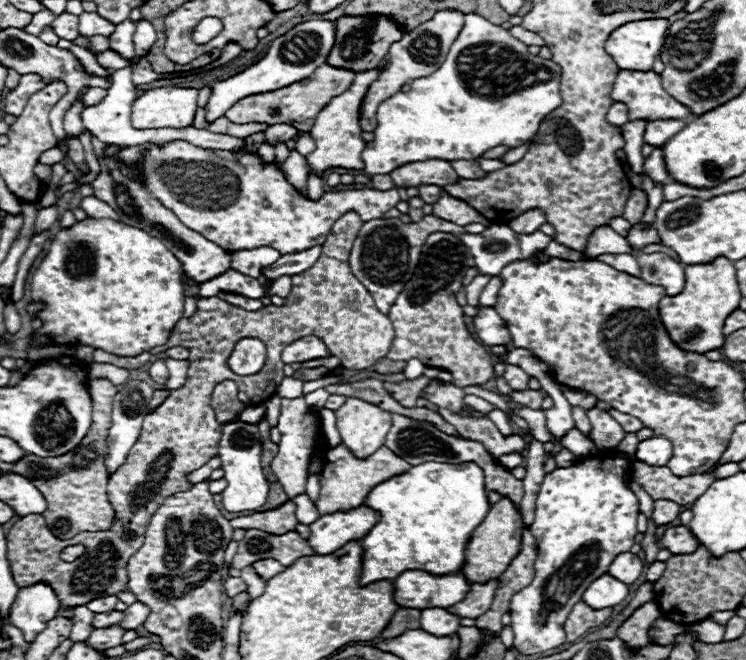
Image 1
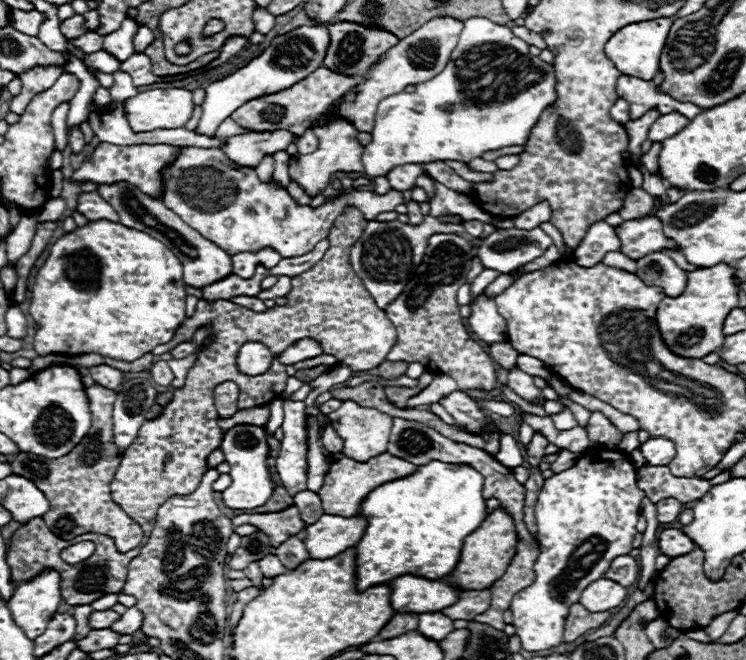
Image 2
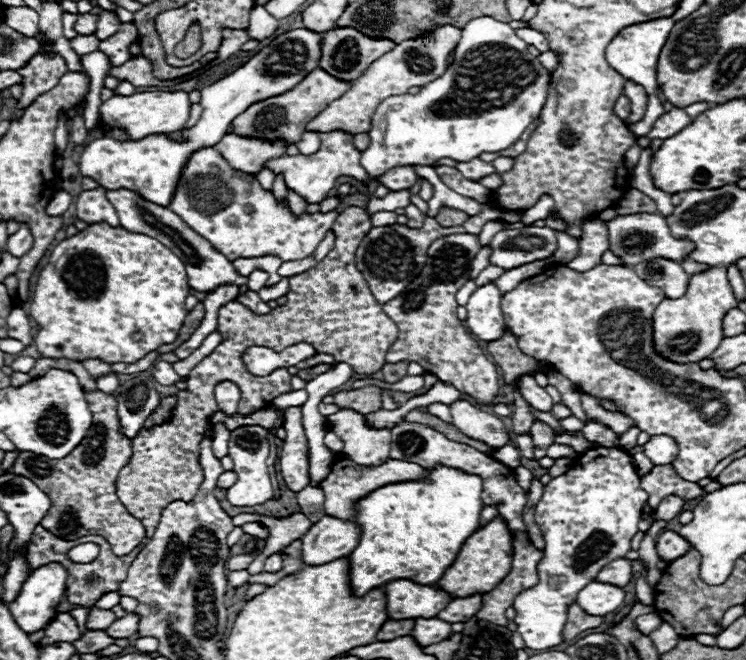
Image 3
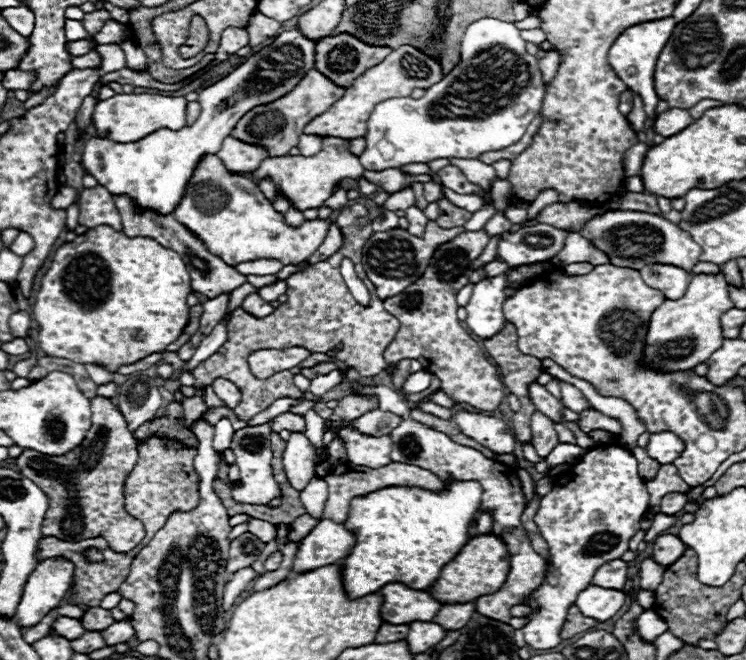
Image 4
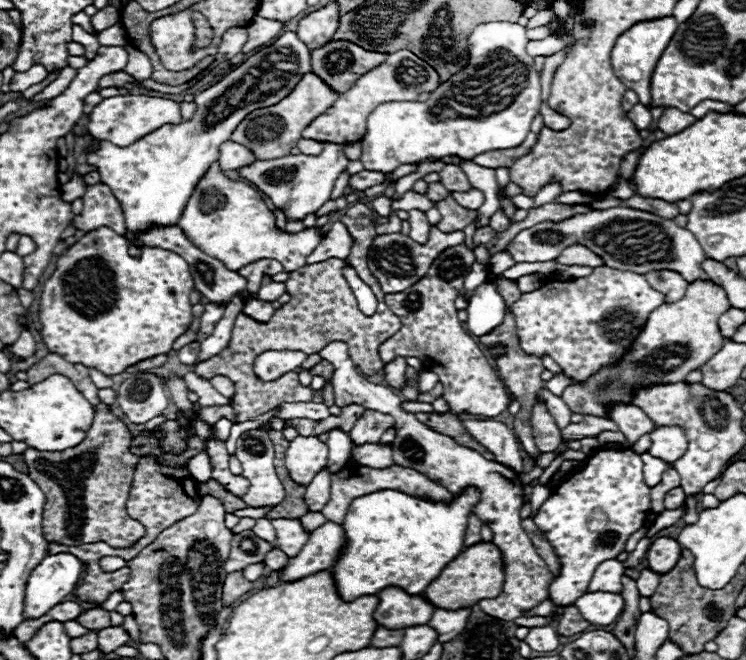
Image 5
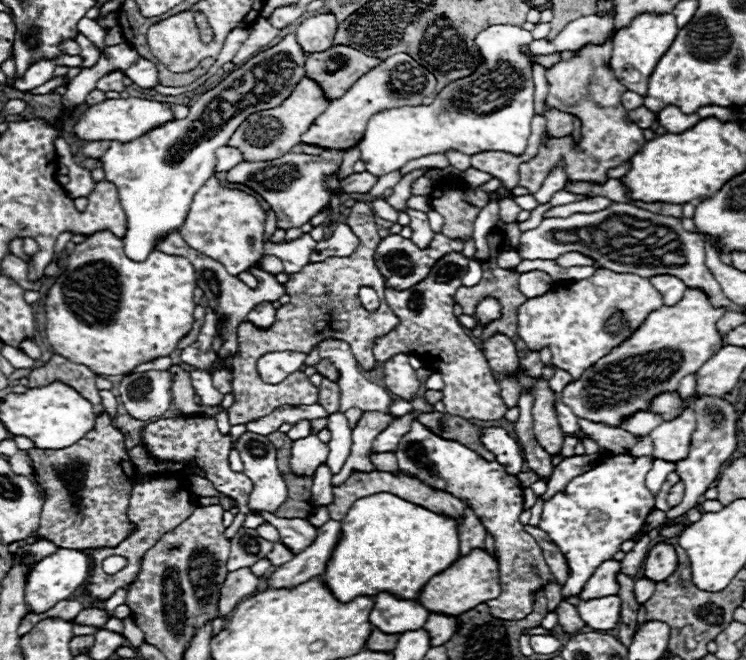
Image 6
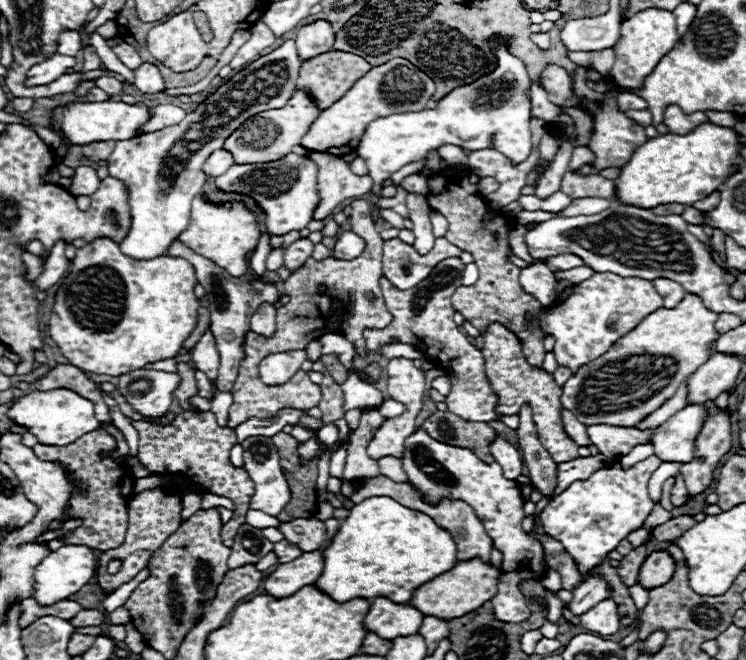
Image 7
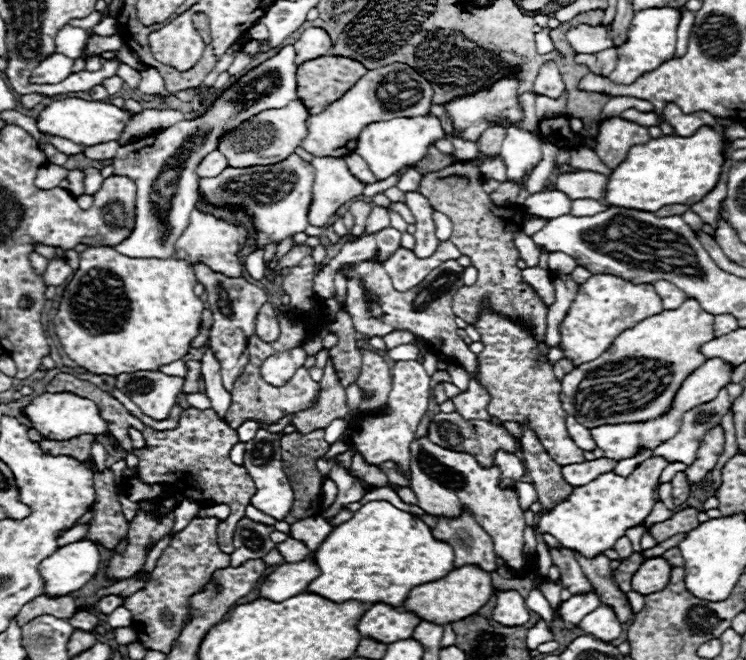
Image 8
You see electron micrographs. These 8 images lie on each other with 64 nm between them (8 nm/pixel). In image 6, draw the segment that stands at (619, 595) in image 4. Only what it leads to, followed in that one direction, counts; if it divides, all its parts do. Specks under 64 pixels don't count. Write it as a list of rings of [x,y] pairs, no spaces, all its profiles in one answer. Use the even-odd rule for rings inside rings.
[[[575,596],[566,601],[577,608],[580,618],[594,630],[610,630],[618,624],[622,606],[618,596],[602,596],[594,600],[581,600]]]

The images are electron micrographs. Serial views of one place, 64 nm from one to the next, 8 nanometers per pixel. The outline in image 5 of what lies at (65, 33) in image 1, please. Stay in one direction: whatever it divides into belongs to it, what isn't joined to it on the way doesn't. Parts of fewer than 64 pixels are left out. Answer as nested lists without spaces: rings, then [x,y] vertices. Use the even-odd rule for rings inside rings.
[[[106,6],[106,8],[98,10],[94,16],[90,16],[90,24],[92,24],[94,32],[100,32],[116,22],[118,22],[118,8],[114,8],[114,6]]]

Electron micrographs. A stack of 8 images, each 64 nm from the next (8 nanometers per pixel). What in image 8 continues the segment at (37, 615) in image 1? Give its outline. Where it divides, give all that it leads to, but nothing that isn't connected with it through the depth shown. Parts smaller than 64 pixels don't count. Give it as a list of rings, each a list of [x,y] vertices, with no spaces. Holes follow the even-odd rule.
[[[88,540],[72,542],[58,548],[38,566],[38,572],[44,578],[44,594],[50,598],[66,596],[80,590],[98,572],[98,566],[98,548]]]

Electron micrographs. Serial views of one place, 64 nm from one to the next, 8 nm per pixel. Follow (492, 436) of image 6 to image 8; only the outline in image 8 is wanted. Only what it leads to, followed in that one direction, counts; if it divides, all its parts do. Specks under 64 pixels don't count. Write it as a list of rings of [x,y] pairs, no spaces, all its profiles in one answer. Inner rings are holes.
[[[496,450],[494,452],[494,464],[502,472],[502,484],[504,486],[516,486],[516,482],[520,482],[524,476],[524,464],[516,454]]]

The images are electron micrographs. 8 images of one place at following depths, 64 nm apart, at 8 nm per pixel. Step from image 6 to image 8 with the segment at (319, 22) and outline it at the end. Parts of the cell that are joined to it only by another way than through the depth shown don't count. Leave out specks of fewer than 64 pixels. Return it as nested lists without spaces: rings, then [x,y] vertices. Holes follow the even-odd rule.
[[[306,28],[294,44],[296,48],[296,64],[304,64],[306,60],[314,60],[316,56],[328,54],[332,48],[332,40],[324,28]]]

